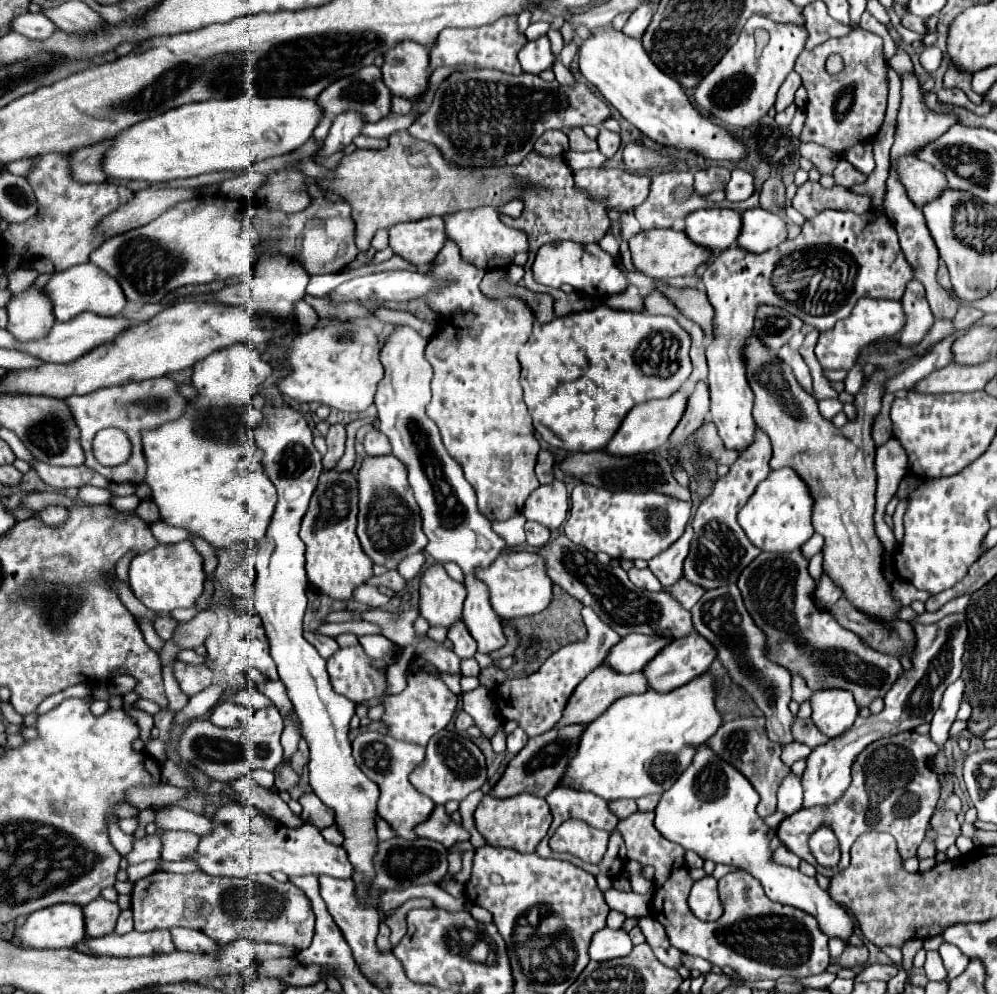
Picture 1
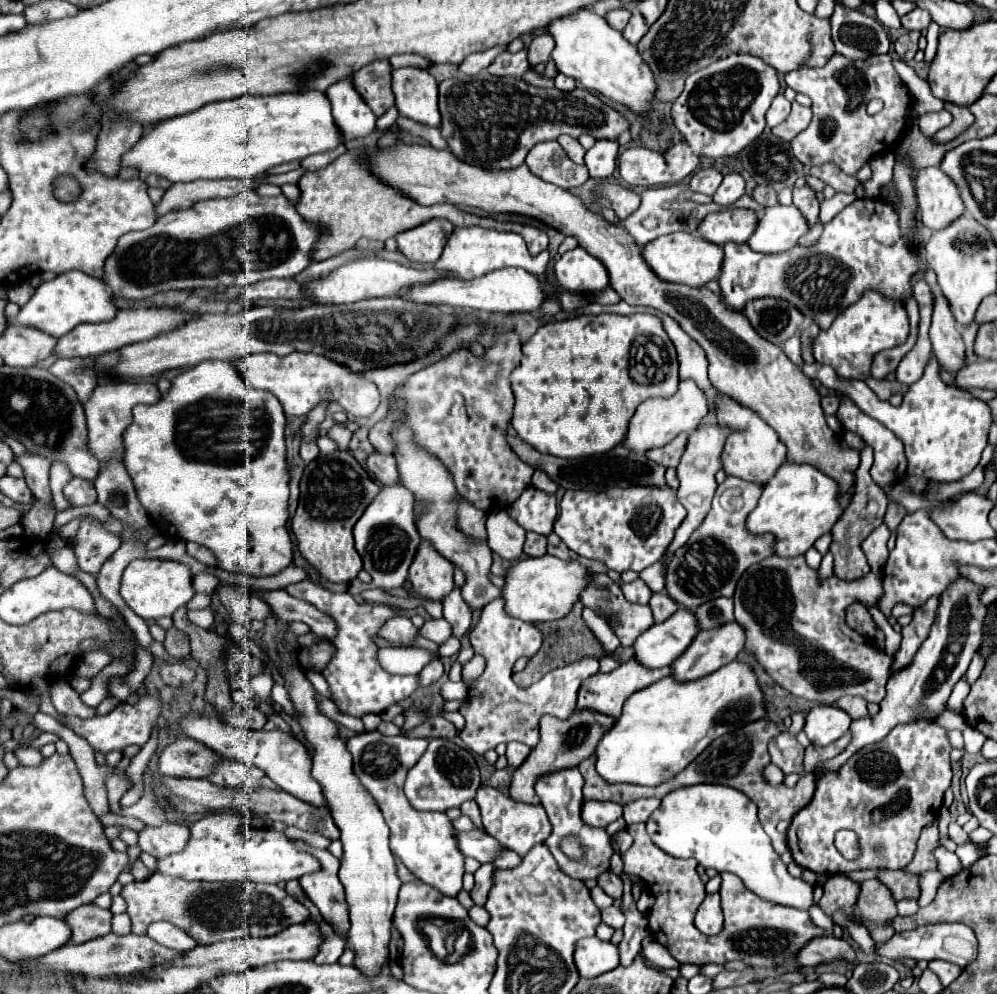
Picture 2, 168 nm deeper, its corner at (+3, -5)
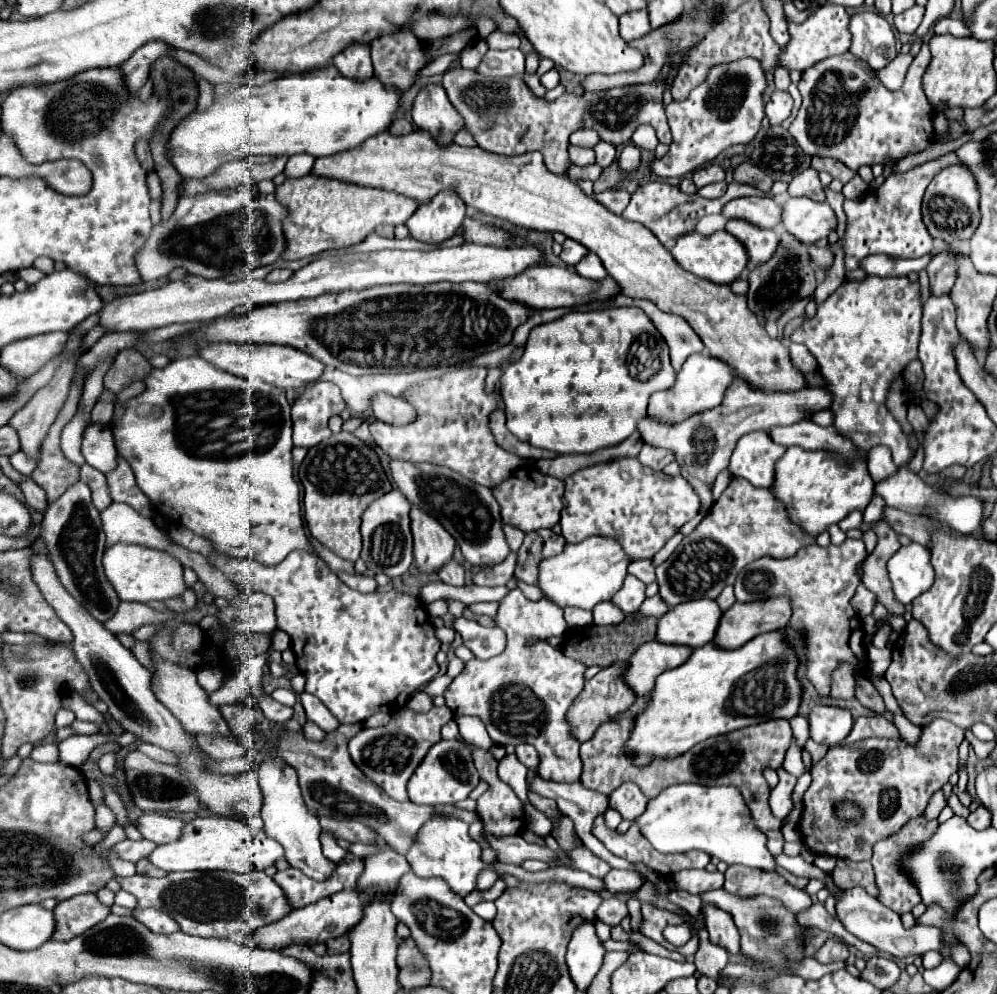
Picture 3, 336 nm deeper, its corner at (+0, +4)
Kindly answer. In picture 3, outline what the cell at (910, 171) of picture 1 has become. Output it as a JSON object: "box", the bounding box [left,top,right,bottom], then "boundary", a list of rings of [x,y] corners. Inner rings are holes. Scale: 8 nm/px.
{"box":[921,165,981,247],"boundary":[[[953,165],[953,167],[943,169],[939,175],[935,175],[925,191],[921,213],[923,213],[923,223],[933,239],[939,239],[947,243],[949,247],[967,247],[969,239],[973,237],[981,221],[979,187],[973,173],[965,167]],[[937,199],[941,199],[943,205],[937,205]],[[947,199],[951,205],[947,205]]]}

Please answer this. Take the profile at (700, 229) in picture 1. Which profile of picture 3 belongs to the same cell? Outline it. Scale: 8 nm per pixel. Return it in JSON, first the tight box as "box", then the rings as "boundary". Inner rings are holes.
{"box":[723,197,781,229],"boundary":[[[739,197],[723,207],[723,215],[727,219],[739,217],[759,225],[763,229],[775,229],[781,223],[781,205],[773,201],[773,197]]]}

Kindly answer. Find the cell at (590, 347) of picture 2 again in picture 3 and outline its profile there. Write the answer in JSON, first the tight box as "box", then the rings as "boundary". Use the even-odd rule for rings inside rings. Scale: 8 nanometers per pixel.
{"box":[501,307,675,455],"boundary":[[[611,307],[611,309],[603,309],[603,311],[567,313],[561,319],[555,319],[551,323],[543,323],[543,325],[533,327],[531,333],[529,333],[529,339],[525,343],[525,351],[523,351],[521,359],[515,361],[513,365],[509,365],[503,371],[503,375],[501,375],[501,397],[503,397],[503,403],[505,403],[507,429],[519,441],[527,441],[533,447],[547,449],[547,451],[553,451],[553,453],[559,453],[559,455],[565,455],[565,453],[593,453],[593,451],[603,449],[603,447],[619,445],[623,439],[627,439],[635,431],[637,421],[647,415],[647,403],[649,403],[651,393],[671,387],[673,381],[675,381],[675,371],[671,369],[667,343],[663,341],[663,337],[659,337],[659,331],[655,331],[649,317],[641,309],[633,309],[633,307],[617,307],[615,309],[615,307]]]}

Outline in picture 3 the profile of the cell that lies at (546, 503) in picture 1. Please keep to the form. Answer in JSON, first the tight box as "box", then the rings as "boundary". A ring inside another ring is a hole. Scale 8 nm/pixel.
{"box":[493,465,563,533],"boundary":[[[527,465],[517,467],[503,483],[493,487],[493,495],[501,505],[503,523],[517,527],[523,533],[529,533],[541,527],[553,527],[561,519],[563,481],[541,473],[537,467],[527,467]]]}

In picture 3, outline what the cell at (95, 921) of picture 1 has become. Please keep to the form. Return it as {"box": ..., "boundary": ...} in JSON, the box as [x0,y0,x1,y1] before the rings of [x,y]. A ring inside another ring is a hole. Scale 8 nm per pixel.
{"box":[53,893,109,941],"boundary":[[[85,893],[61,901],[55,909],[55,931],[53,941],[69,941],[77,935],[83,935],[87,929],[103,921],[109,915],[109,907],[101,905],[95,893]]]}

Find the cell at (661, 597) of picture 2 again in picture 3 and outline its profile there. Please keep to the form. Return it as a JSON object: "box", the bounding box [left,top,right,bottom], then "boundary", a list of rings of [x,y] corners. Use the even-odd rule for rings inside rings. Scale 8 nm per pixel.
{"box":[639,595,669,619],"boundary":[[[655,595],[655,597],[643,601],[643,605],[641,605],[641,609],[639,609],[639,617],[657,617],[657,619],[659,619],[659,617],[663,617],[667,611],[669,611],[667,603],[661,601],[659,595]]]}

